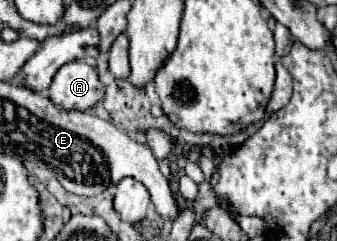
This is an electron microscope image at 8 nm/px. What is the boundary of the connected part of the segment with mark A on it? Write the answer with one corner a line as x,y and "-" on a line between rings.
68,62
56,72
50,86
50,100
64,110
88,110
106,94
96,68
88,62

